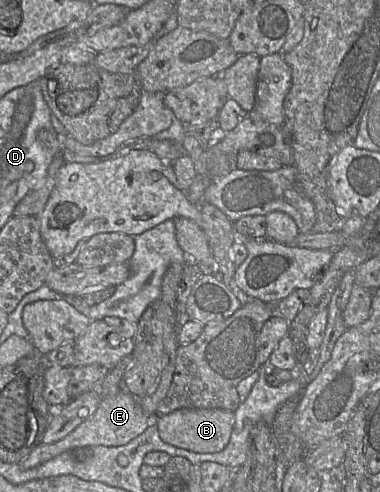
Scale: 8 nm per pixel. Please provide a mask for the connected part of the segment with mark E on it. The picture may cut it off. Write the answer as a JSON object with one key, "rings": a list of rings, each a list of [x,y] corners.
{"rings":[[[121,391],[112,396],[102,397],[96,412],[79,424],[63,439],[52,444],[40,443],[19,464],[23,469],[30,469],[68,451],[87,446],[122,446],[142,434],[150,425],[150,418],[137,403],[131,393]]]}

